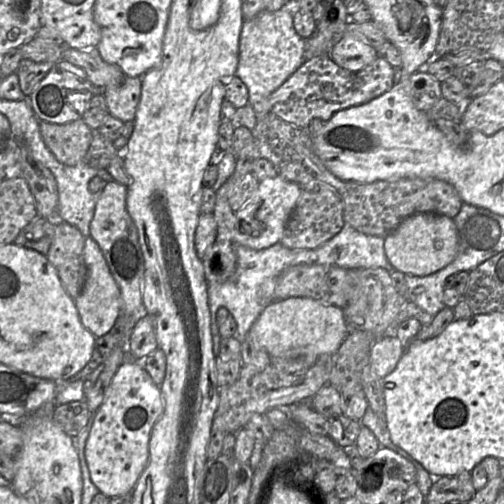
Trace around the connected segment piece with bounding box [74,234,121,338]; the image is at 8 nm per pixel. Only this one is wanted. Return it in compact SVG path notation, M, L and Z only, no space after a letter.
M90 234L85 238L83 254L87 277L82 292L74 302L82 325L97 338L108 333L116 323L121 309L121 292L100 247Z

